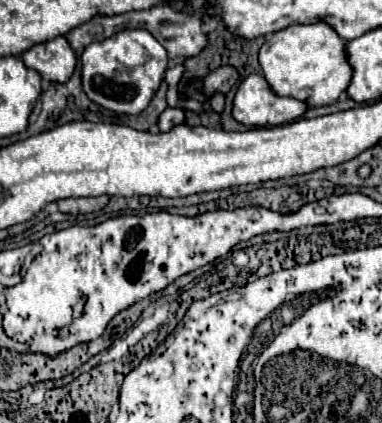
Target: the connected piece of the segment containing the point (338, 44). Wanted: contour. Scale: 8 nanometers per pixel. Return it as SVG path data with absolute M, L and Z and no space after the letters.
M294 24L266 38L258 52L258 62L266 82L278 96L306 102L310 108L328 106L348 88L352 68L344 56L344 40L326 24Z

